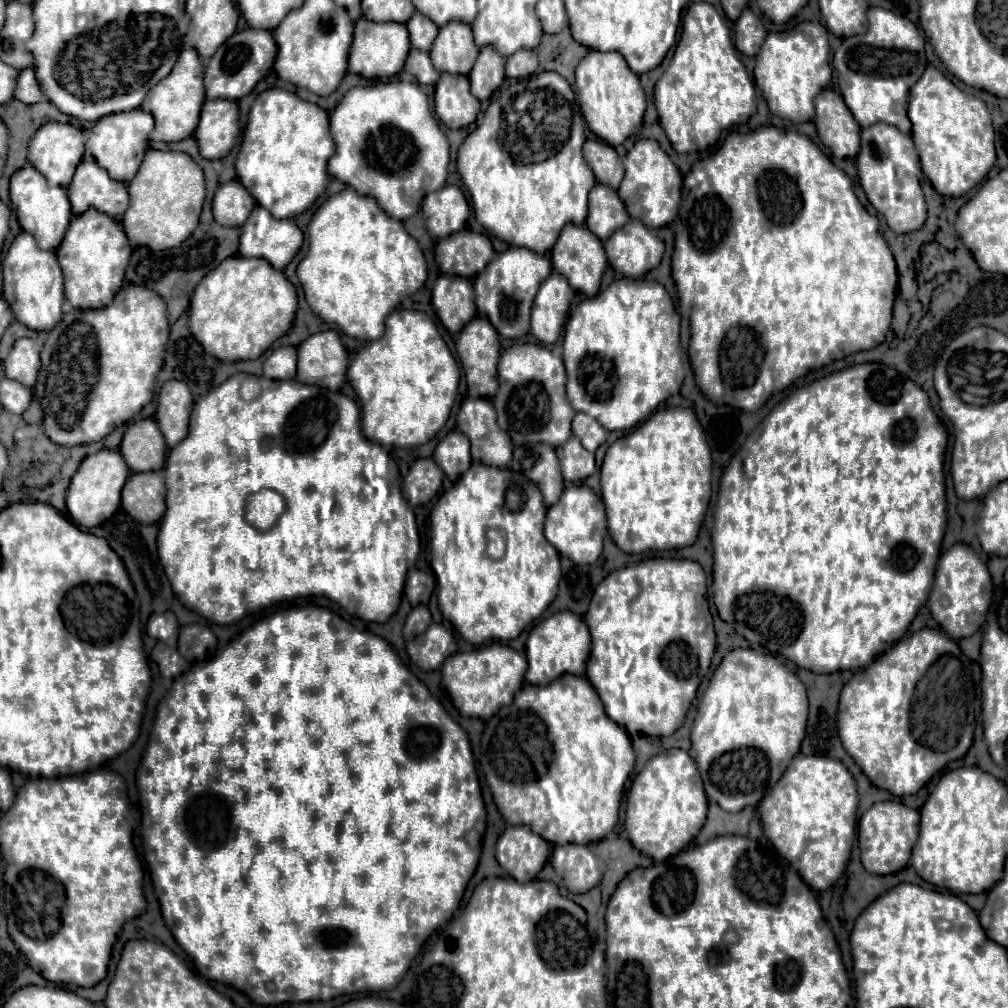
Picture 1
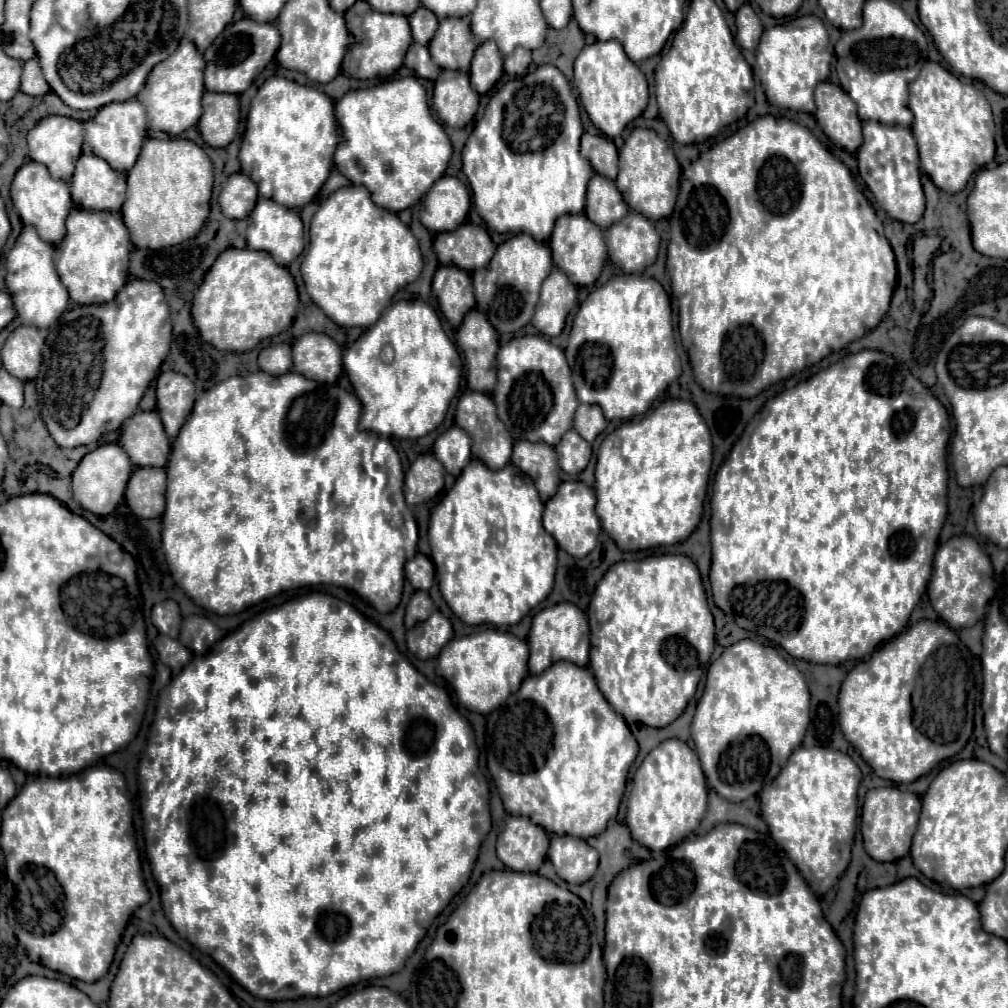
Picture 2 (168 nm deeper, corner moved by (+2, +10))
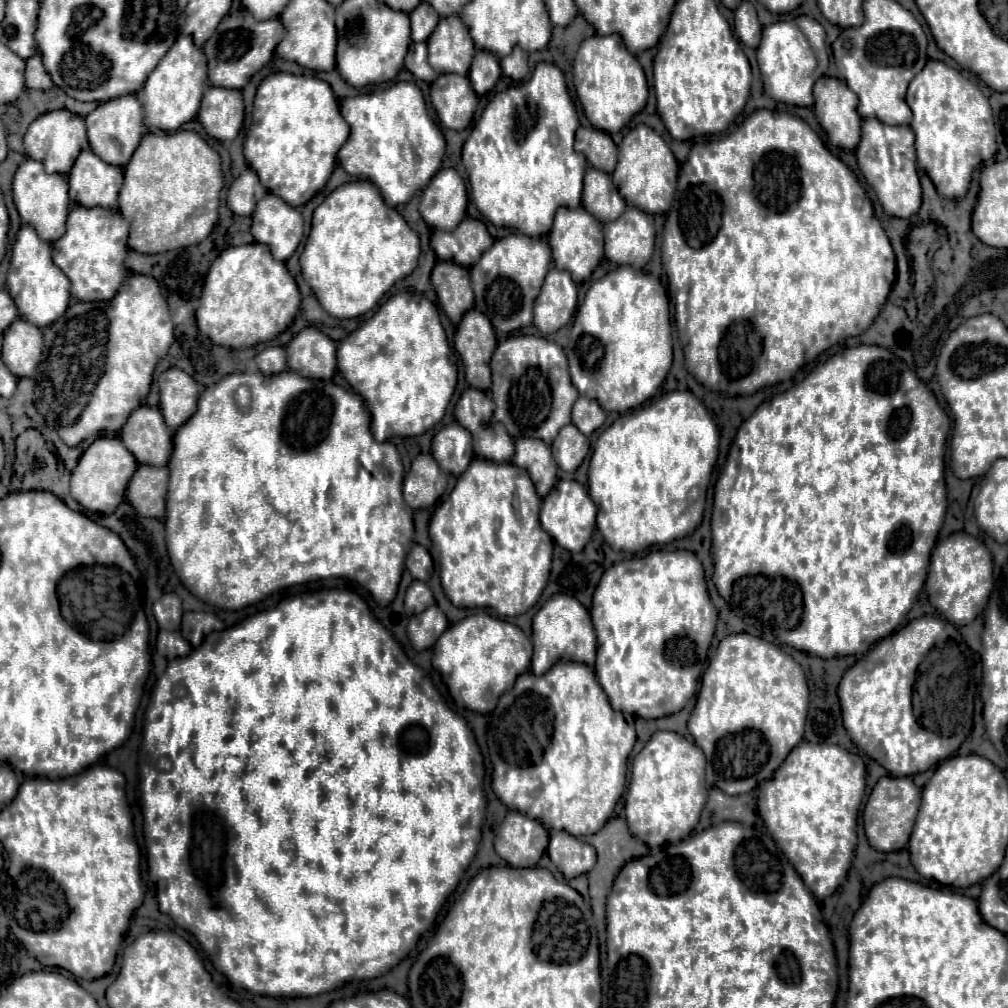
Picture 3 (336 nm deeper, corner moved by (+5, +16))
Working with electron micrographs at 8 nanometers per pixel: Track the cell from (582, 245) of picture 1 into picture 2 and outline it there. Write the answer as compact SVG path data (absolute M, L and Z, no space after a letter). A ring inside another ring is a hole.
M564 214L556 220L552 238L550 238L550 248L552 248L552 260L554 264L568 274L570 282L576 286L592 286L596 278L600 276L600 270L606 260L606 244L602 238L602 230L584 218L584 214Z

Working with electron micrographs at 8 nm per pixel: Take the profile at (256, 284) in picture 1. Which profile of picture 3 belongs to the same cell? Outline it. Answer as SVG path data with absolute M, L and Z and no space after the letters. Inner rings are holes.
M265 244L233 246L211 264L197 310L199 332L225 348L249 348L277 338L292 324L301 304L295 278L283 262L273 260Z

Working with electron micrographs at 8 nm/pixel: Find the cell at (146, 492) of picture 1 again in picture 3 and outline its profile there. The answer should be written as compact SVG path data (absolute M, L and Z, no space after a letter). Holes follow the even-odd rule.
M139 466L129 480L127 500L137 510L139 516L165 518L165 500L167 500L167 480L169 470L157 466Z

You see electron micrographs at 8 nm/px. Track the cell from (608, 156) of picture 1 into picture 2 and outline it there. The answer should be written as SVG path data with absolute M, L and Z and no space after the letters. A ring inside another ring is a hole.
M584 134L580 138L580 150L584 158L592 162L596 174L616 180L618 174L618 150L608 136L602 134Z

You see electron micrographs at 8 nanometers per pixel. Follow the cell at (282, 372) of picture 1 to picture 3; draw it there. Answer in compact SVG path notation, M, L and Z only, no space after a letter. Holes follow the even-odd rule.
M269 346L269 348L265 348L263 352L259 352L255 356L255 362L257 362L257 368L263 374L279 374L279 372L283 372L287 368L287 364L285 364L285 348Z

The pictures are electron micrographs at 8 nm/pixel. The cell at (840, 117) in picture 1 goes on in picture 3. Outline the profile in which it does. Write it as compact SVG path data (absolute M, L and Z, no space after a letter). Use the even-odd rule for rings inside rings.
M823 76L813 86L813 96L815 96L815 106L813 106L815 116L823 126L823 130L827 132L829 142L843 150L855 150L861 138L861 116L857 114L857 104L859 104L857 94L849 90L849 86L841 78Z

